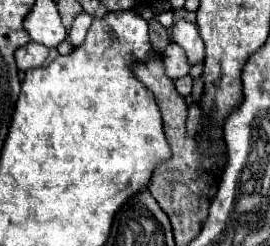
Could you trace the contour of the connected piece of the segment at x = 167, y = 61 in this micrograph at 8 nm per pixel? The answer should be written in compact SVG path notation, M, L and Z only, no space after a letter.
M169 43L165 53L163 53L163 65L165 65L165 71L167 71L167 77L171 79L179 79L179 77L185 77L191 69L187 57L185 57L185 51L177 45L177 43Z

